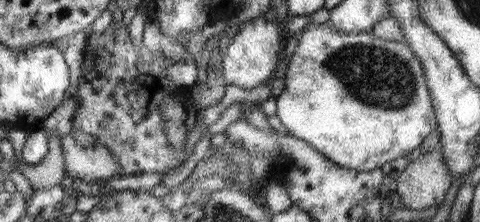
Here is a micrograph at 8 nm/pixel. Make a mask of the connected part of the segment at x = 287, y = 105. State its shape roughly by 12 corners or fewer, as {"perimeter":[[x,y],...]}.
{"perimeter":[[308,24],[275,98],[291,136],[381,168],[437,129],[413,49]]}

